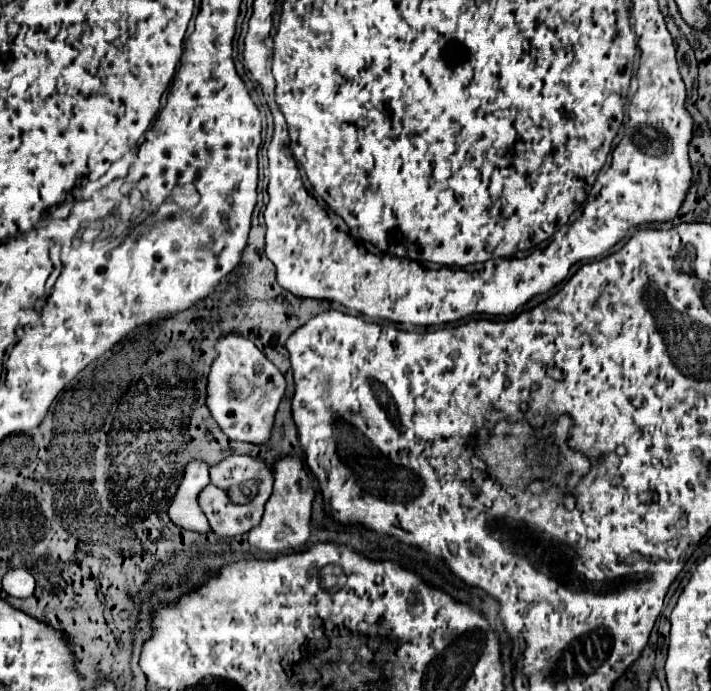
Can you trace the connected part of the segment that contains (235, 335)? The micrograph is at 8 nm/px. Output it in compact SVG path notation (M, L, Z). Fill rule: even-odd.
M233 330L219 336L217 358L211 364L207 376L207 408L219 428L231 438L251 444L263 444L269 440L275 410L285 396L285 376L281 370L241 332Z

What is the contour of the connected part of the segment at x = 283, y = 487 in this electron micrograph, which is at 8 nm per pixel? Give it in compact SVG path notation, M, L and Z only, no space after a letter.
M283 456L275 462L273 494L265 504L265 514L259 526L249 530L249 544L263 554L287 554L301 548L309 540L309 518L313 502L313 486L303 470L299 456Z

